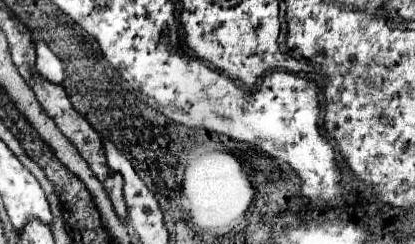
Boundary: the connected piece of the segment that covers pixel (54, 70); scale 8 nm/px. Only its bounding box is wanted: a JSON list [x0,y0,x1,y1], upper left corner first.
[33,40,63,82]

